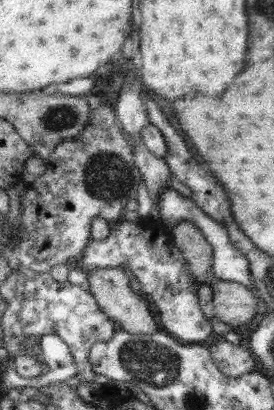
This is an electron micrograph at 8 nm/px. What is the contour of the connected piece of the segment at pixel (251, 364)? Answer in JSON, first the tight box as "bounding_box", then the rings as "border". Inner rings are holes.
{"bounding_box":[208,340,258,376],"border":[[[218,340],[208,346],[211,362],[226,376],[240,376],[258,371],[256,359],[249,349],[242,349],[228,341]]]}

